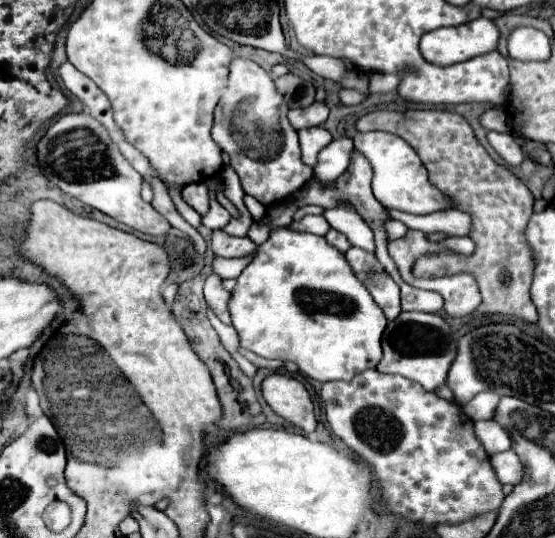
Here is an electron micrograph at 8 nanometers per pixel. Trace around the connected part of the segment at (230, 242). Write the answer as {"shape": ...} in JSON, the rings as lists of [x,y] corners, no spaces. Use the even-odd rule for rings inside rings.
{"shape":[[[221,230],[213,232],[213,244],[211,250],[215,256],[223,256],[223,258],[243,258],[249,256],[257,250],[257,244],[253,244],[247,236],[245,238],[237,238],[237,236],[229,236]]]}

